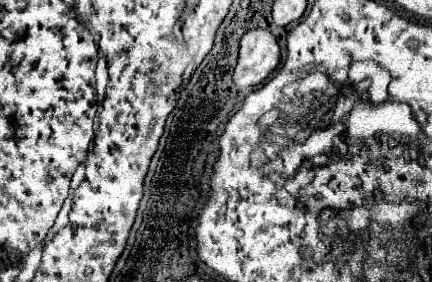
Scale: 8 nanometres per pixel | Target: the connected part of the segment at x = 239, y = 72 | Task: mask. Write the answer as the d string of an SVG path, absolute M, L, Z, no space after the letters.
M250 29L240 39L238 65L234 69L234 85L256 87L280 63L280 47L270 29Z

